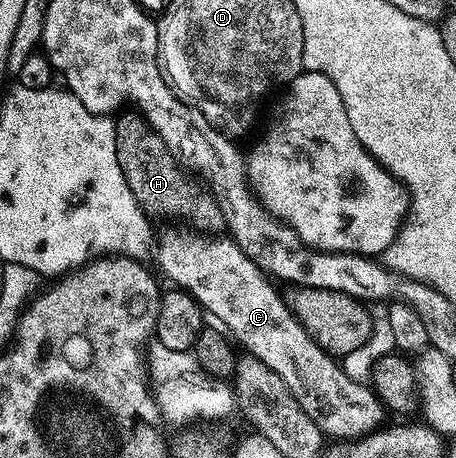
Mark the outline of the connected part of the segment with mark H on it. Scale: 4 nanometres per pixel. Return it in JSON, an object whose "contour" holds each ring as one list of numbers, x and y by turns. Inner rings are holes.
{"contour":[[122,110,115,119,115,151,118,153,119,169,122,170,138,207,147,213,178,211,179,214,186,215,193,222,190,224,198,230,207,233,224,232,225,212,213,192,196,174,182,166,173,151,167,149,167,145,163,145,163,137,159,137,157,130,140,111,128,110]]}

